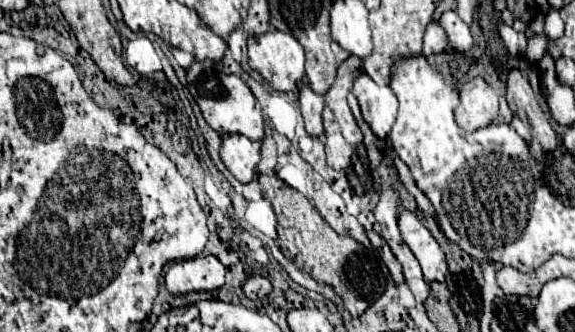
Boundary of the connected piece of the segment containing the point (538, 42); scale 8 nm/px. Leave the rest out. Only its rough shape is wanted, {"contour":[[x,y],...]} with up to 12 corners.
{"contour":[[533,35],[527,41],[525,57],[538,62],[547,51],[545,35]]}

